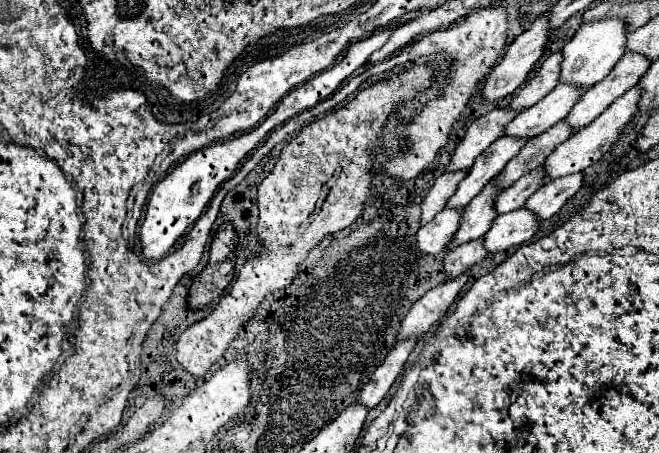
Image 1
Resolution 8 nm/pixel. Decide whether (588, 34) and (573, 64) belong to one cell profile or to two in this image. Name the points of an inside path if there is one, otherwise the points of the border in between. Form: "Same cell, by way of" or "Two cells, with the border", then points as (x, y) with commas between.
Same cell, by way of (571, 61)

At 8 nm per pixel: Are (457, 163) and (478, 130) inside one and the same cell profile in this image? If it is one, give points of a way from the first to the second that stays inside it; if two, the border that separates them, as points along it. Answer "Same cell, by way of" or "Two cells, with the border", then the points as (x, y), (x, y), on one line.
Same cell, by way of (467, 147)

